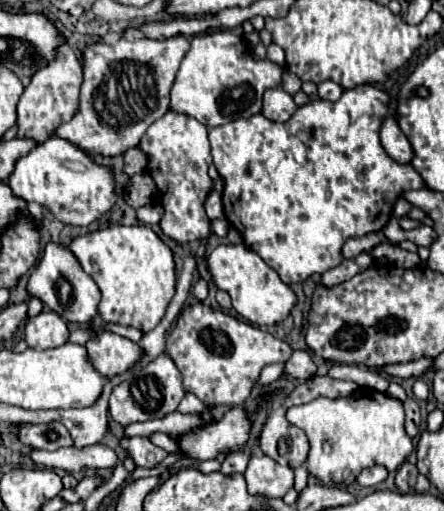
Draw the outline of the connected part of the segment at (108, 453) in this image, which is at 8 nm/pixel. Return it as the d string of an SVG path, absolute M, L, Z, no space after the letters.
M91 445L91 447L61 447L57 451L41 451L31 449L25 453L35 465L51 467L51 469L65 469L67 473L77 473L81 469L101 469L101 467L115 467L117 455L113 449L105 445Z

